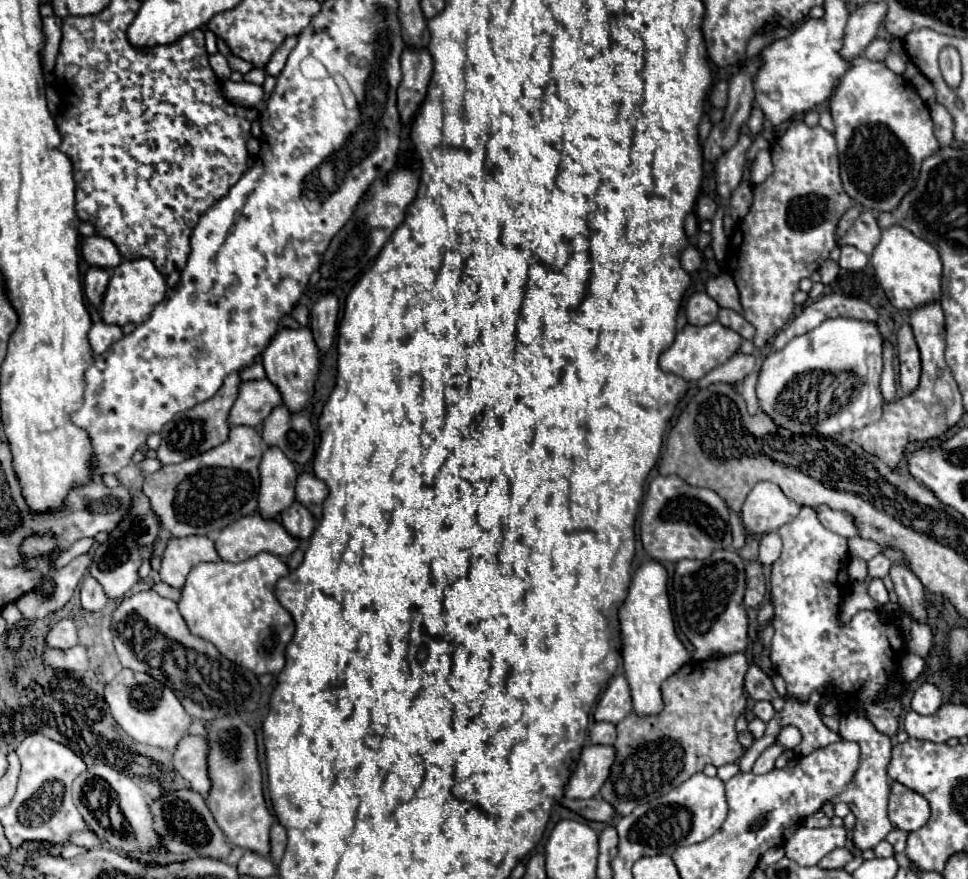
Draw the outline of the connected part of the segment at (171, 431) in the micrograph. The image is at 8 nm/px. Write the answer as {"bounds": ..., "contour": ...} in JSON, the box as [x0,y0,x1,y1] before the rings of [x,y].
{"bounds":[157,373,241,465],"contour":[[[231,373],[223,387],[219,389],[219,393],[211,399],[207,399],[205,403],[199,403],[197,407],[191,407],[189,411],[183,411],[181,415],[177,415],[173,421],[169,421],[163,431],[161,431],[161,437],[163,437],[163,443],[161,447],[157,449],[157,457],[163,465],[169,465],[169,463],[181,463],[189,457],[197,457],[221,443],[225,443],[225,439],[229,437],[229,411],[239,395],[239,385],[241,385],[241,377],[239,373]]]}

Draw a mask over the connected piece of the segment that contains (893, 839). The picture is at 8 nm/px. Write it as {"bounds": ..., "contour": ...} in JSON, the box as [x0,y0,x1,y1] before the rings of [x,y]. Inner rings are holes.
{"bounds":[887,829,907,855],"contour":[[[893,829],[889,835],[887,835],[887,841],[893,845],[893,851],[895,851],[895,855],[897,853],[903,853],[903,849],[905,849],[905,843],[907,843],[907,831],[901,831],[901,829]]]}

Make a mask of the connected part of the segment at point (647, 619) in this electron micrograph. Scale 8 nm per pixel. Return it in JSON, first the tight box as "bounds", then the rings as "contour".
{"bounds":[619,561,691,715],"contour":[[[645,561],[631,577],[627,597],[619,607],[619,625],[623,641],[623,667],[631,687],[633,709],[639,715],[655,715],[663,709],[661,683],[691,661],[691,655],[679,641],[667,595],[667,569],[659,561]]]}

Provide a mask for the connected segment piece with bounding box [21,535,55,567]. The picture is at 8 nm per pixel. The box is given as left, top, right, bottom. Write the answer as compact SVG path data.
M43 535L43 537L31 537L21 545L21 553L27 557L27 565L33 567L39 555L51 553L53 549L53 537L51 535Z

